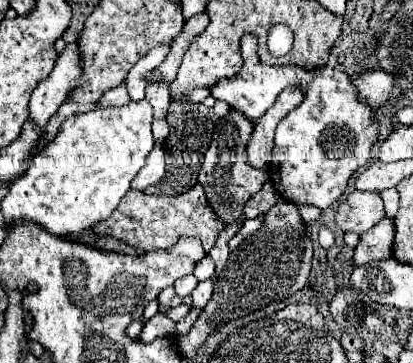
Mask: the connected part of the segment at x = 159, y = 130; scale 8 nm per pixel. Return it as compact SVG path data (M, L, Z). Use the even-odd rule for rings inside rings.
M165 117L155 119L153 121L153 137L155 137L155 143L161 145L167 139L167 135L169 135L169 123L167 123L167 119Z

